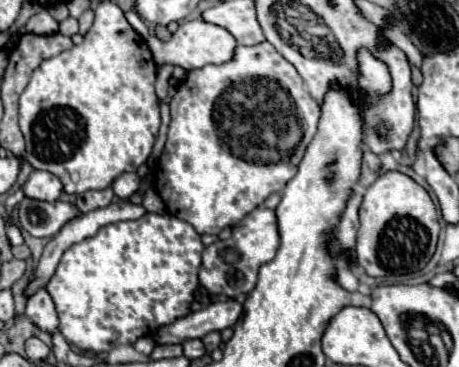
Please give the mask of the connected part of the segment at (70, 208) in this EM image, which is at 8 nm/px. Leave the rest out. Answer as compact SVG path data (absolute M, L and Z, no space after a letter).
M22 199L18 205L18 225L34 237L54 237L62 225L78 217L78 207L72 203Z

